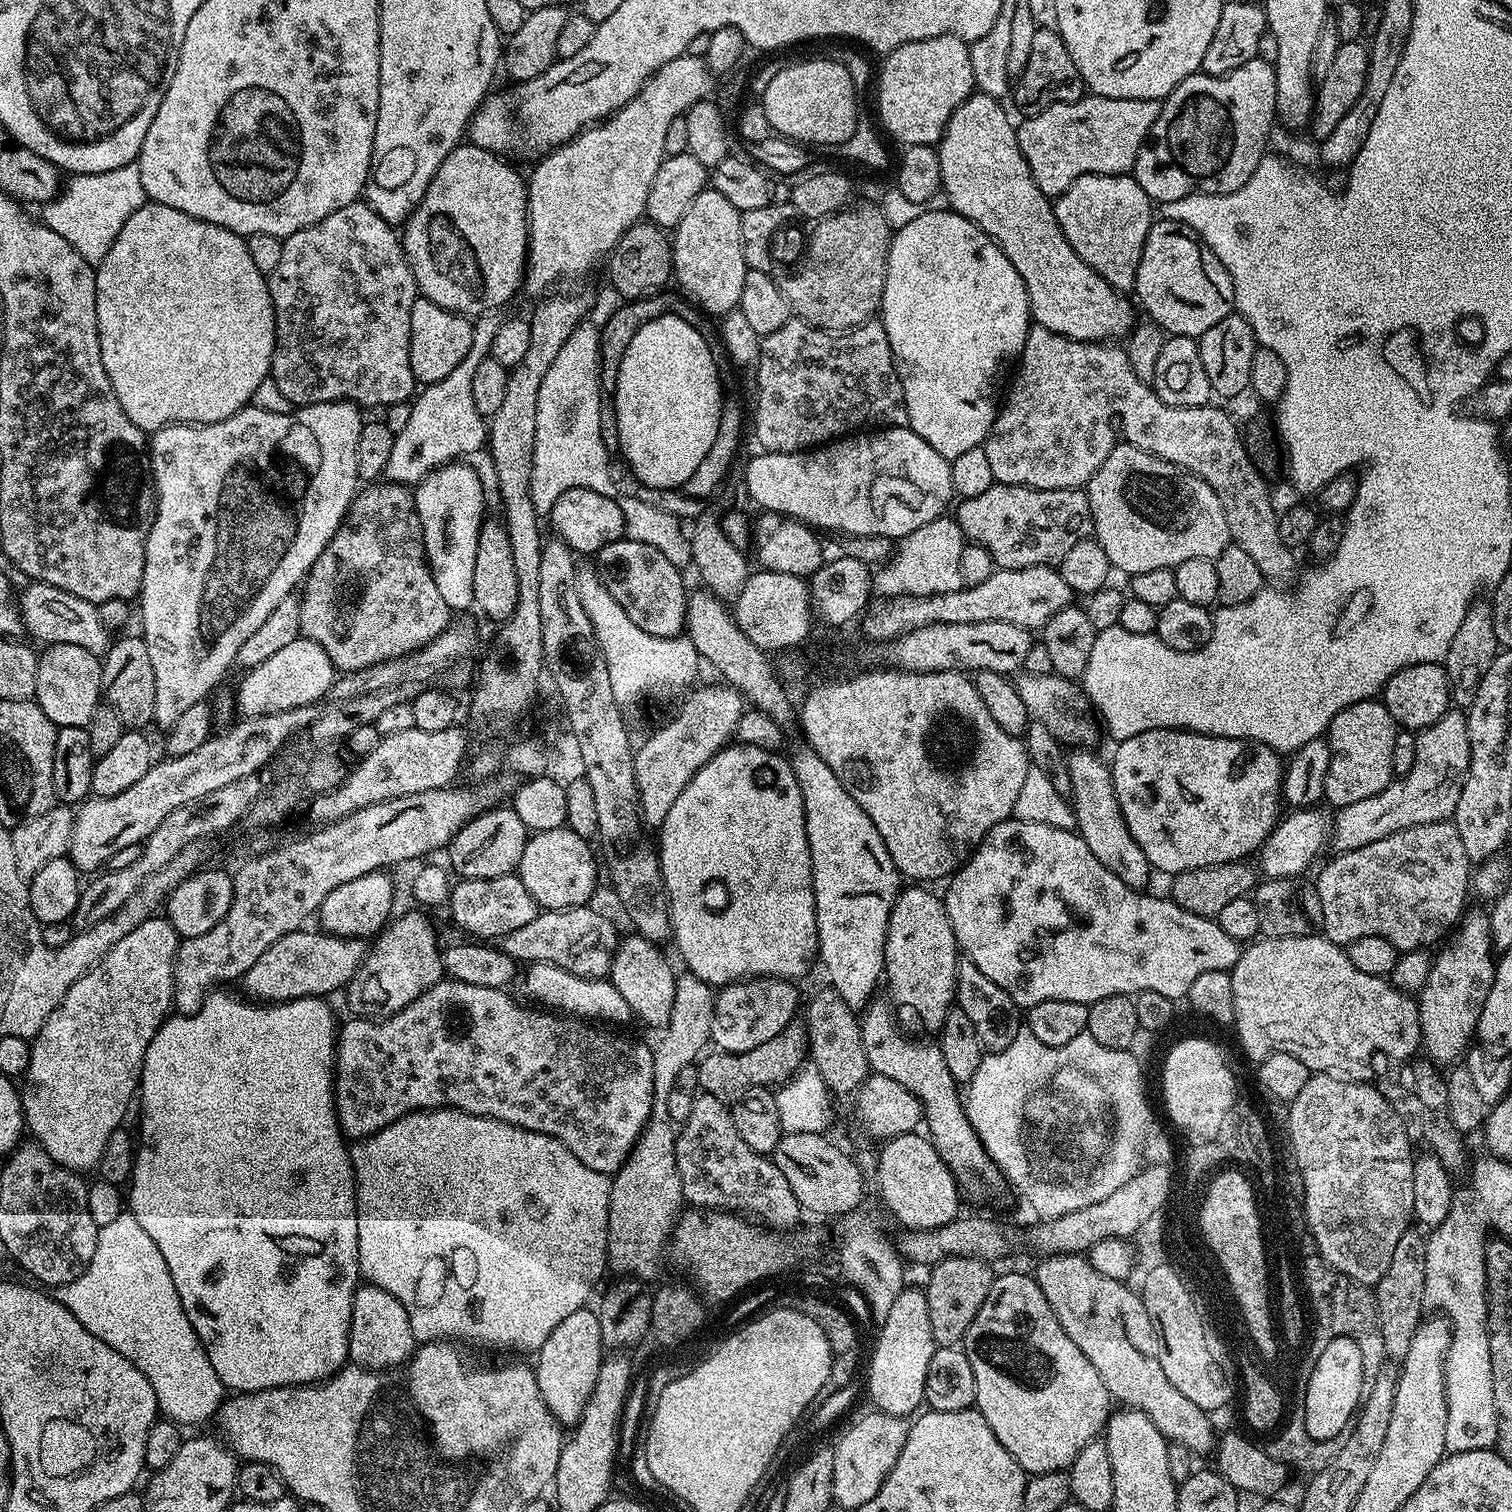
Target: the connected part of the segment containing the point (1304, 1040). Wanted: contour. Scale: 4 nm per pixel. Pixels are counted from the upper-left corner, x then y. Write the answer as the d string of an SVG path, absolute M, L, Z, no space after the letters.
M1323 934L1315 936L1295 936L1294 938L1260 938L1255 942L1249 943L1243 949L1238 958L1238 962L1230 969L1232 974L1232 985L1234 986L1234 1029L1236 1036L1240 1039L1240 1048L1249 1056L1253 1062L1265 1060L1272 1052L1285 1052L1294 1054L1316 1074L1336 1073L1341 1077L1364 1082L1369 1079L1368 1067L1372 1064L1372 1055L1381 1052L1384 1056L1389 1056L1392 1060L1404 1060L1407 1056L1412 1056L1417 1051L1421 1051L1420 1043L1420 1023L1418 1022L1418 1003L1409 993L1400 992L1385 977L1375 976L1374 974L1362 974L1362 970L1357 970L1350 963L1347 951L1341 945L1330 942Z

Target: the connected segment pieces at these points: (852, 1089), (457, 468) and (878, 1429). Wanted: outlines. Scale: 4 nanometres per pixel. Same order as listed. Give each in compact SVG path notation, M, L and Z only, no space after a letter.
M824 986L809 998L804 1020L806 1052L810 1057L811 1067L817 1068L822 1074L822 1082L833 1097L855 1097L870 1075L857 1013L850 1006L846 1006L846 1002L842 1002L842 998L832 987Z
M453 462L436 468L413 491L428 565L441 597L454 612L473 607L474 554L486 518L482 482L475 470L466 464Z
M872 1410L869 1416L861 1418L857 1424L852 1424L840 1436L840 1441L834 1444L834 1478L832 1479L832 1499L837 1505L848 1510L855 1510L882 1486L882 1482L890 1474L896 1464L898 1454L902 1454L902 1446L906 1446L908 1429L907 1419L879 1410Z

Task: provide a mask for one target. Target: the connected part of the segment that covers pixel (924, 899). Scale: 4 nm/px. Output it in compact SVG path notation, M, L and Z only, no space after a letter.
M908 887L896 897L888 919L884 976L886 984L888 980L891 1003L895 1005L894 1015L901 1029L912 1034L936 1034L946 1022L946 1014L956 1004L956 967L960 965L962 956L943 899L927 892L924 889L927 887Z

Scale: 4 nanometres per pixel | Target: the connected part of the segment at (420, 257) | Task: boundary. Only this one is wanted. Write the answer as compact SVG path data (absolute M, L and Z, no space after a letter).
M467 142L457 144L455 150L442 162L442 166L438 166L430 186L426 186L426 194L422 194L418 206L408 215L408 219L402 225L404 253L408 259L410 270L416 279L419 295L446 310L459 312L461 316L469 318L479 318L485 314L495 313L500 310L496 308L510 303L512 295L516 291L519 293L522 288L524 266L528 259L528 186L525 177L523 175L520 177L504 160L507 159L501 158L497 153L482 150L473 144Z

